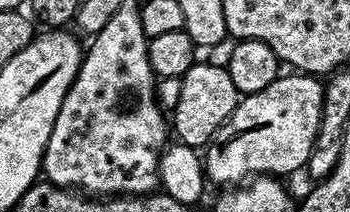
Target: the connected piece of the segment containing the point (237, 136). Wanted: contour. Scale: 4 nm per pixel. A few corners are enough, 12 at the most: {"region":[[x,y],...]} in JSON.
{"region":[[318,76],[248,93],[205,149],[205,177],[304,168],[323,106]]}

